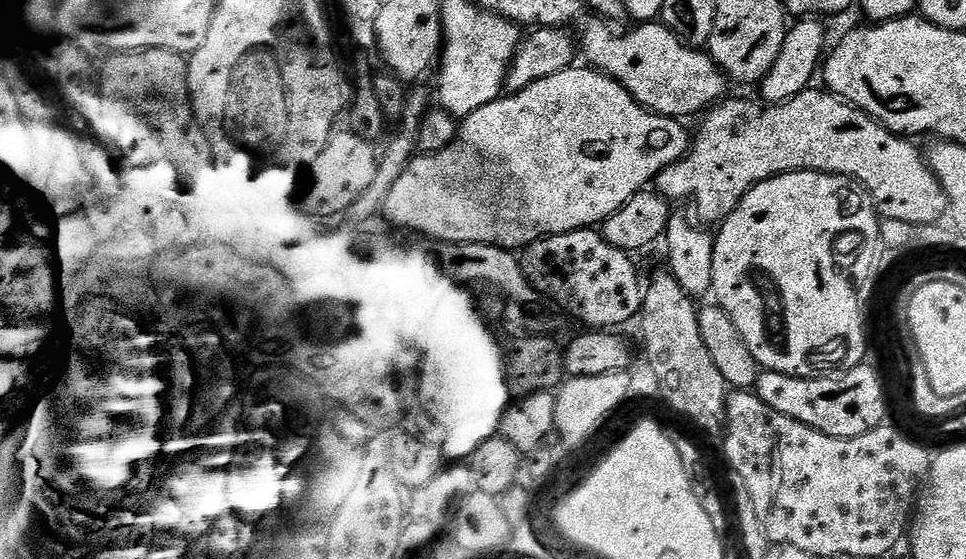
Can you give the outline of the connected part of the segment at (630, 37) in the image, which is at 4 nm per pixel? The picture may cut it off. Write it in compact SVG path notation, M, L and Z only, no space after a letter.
M593 14L585 22L584 29L578 32L583 59L585 56L588 59L585 61L591 67L615 78L643 108L649 108L660 116L685 118L684 116L692 116L695 112L703 113L725 99L726 74L707 51L693 46L663 22L640 22L632 27L636 28L624 29L624 26L617 26L613 21Z

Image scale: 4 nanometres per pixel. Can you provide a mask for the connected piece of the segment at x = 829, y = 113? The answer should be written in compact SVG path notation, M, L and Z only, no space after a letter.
M805 90L783 102L764 106L768 108L731 98L717 103L703 117L704 125L697 136L695 133L688 155L656 177L654 184L660 195L672 202L692 199L706 219L722 222L736 209L738 202L746 198L750 189L764 180L787 172L831 172L834 176L849 176L857 180L868 191L883 219L911 224L934 224L945 219L950 208L948 195L928 167L925 153L921 149L919 152L911 139L891 132L879 120L872 119L868 113L827 90L812 91Z

